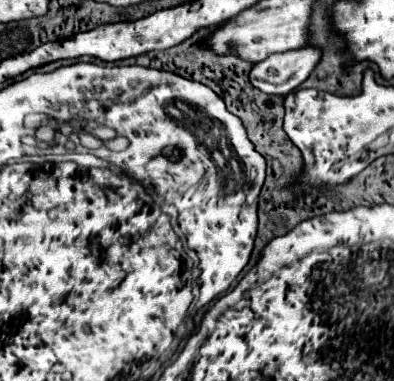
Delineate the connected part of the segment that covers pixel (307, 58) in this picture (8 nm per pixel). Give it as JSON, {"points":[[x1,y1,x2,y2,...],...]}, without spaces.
{"points":[[298,48,284,54,272,54,250,70,250,82,264,94,286,96,298,88,320,60,320,50]]}

